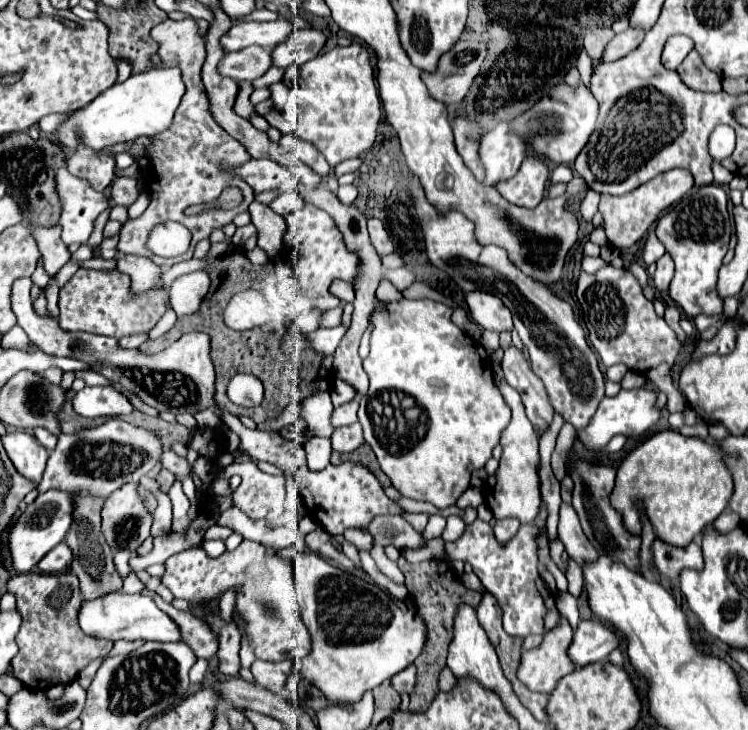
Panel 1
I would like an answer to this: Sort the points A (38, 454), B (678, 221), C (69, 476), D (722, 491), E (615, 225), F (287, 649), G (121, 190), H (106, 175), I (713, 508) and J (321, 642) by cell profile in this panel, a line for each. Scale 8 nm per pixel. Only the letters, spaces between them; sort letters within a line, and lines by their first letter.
A
B
C
D I
E
F
G
H
J

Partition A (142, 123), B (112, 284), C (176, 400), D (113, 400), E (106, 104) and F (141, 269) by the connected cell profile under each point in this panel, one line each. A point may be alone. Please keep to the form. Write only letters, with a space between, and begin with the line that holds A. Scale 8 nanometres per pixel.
A E
B
C
D
F

